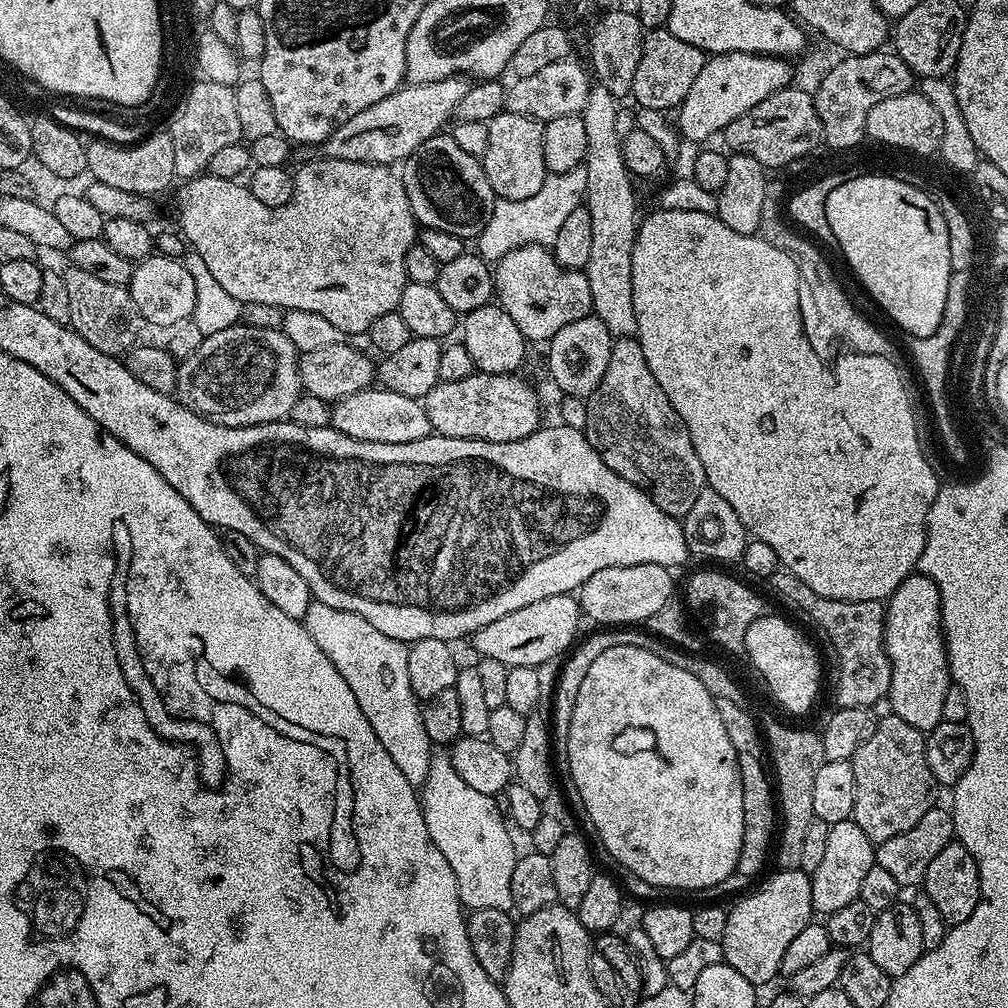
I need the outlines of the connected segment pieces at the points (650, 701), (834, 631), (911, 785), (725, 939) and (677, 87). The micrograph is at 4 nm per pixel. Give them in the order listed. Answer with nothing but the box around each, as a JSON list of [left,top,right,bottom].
[[568,644,742,892],[766,570,890,708],[850,714,937,845],[720,868,813,986],[631,27,706,112]]

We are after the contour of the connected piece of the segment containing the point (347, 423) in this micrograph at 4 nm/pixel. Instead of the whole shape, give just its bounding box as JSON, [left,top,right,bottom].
[331,386,433,444]

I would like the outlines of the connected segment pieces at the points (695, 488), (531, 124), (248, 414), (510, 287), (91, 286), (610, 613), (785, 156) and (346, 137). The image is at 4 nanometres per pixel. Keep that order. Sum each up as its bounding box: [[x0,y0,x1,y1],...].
[[582,336,706,518],[482,112,549,199],[174,322,301,428],[494,244,593,341],[62,266,142,358],[578,564,673,626],[722,86,821,170],[322,79,469,166]]

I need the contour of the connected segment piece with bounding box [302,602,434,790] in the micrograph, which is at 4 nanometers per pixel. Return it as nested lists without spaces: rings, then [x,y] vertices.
[[[319,602],[309,606],[302,623],[310,638],[318,642],[318,650],[334,662],[334,670],[338,670],[338,674],[346,678],[346,686],[354,690],[354,698],[358,698],[358,706],[362,706],[370,730],[378,734],[378,742],[382,742],[386,754],[394,758],[394,766],[402,770],[412,788],[423,789],[434,745],[422,724],[422,702],[410,686],[410,670],[406,670],[409,645],[390,638],[390,634],[382,634],[382,630],[358,614]]]

